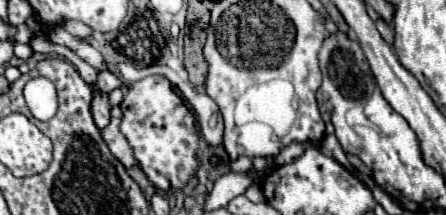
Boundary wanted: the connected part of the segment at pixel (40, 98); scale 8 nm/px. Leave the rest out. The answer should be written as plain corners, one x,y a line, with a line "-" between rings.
50,80
29,81
24,87
23,95
26,105
36,119
47,121
56,114
57,92

